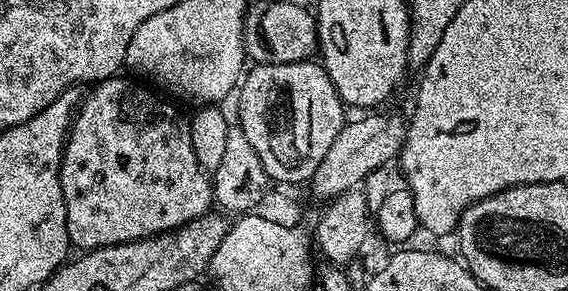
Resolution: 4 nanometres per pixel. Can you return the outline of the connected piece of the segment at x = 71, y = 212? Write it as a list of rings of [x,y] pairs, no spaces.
[[[123,76],[92,85],[91,95],[80,101],[67,131],[59,183],[67,209],[67,235],[71,246],[80,246],[80,251],[100,250],[102,246],[174,232],[212,209],[213,182],[195,155],[190,121],[179,115],[178,105],[162,102],[154,89],[143,86],[134,86]]]

